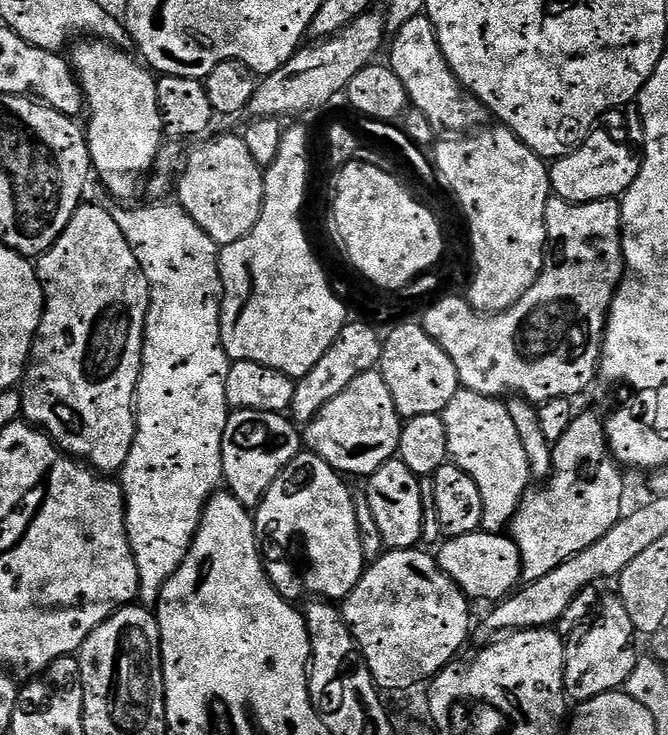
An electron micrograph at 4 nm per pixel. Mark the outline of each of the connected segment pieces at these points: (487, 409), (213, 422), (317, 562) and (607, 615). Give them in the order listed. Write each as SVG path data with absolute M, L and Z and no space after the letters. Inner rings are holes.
M461 390L450 398L443 410L448 454L451 463L457 464L470 478L474 478L474 486L478 486L478 494L482 494L482 522L480 528L486 532L503 533L512 523L512 516L518 510L524 493L529 491L532 471L526 462L526 450L522 450L522 441L518 439L518 430L510 419L507 403L494 396L483 396L477 392Z
M94 167L86 174L81 203L107 210L142 266L150 290L148 321L144 327L144 357L136 387L134 446L130 446L130 458L126 458L118 473L118 483L124 489L126 530L138 566L138 600L141 605L152 606L159 598L162 586L166 586L178 566L182 566L200 529L204 505L224 479L222 434L230 411L226 402L226 374L230 361L220 337L220 246L179 203L158 202L156 206L134 209L134 206L125 206L113 199Z
M301 450L278 474L278 478L266 490L262 502L254 510L256 521L256 540L260 544L260 555L264 568L272 579L272 585L279 590L284 599L299 601L304 588L316 598L329 602L343 602L358 586L366 561L362 554L362 542L358 530L358 518L354 510L354 492L344 485L345 477L332 468L314 452ZM304 564L304 576L296 568Z
M619 595L606 597L600 616L576 627L567 635L564 645L563 684L565 697L576 704L584 703L604 693L617 691L627 685L639 660L632 646L636 631Z

